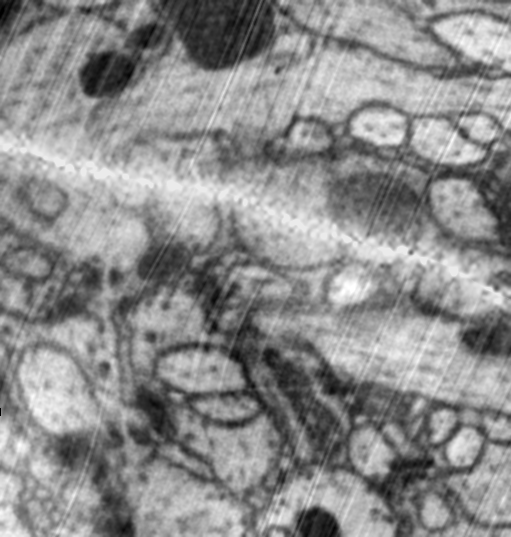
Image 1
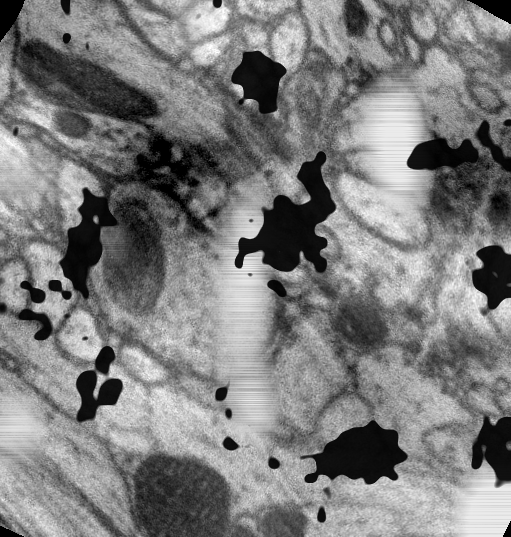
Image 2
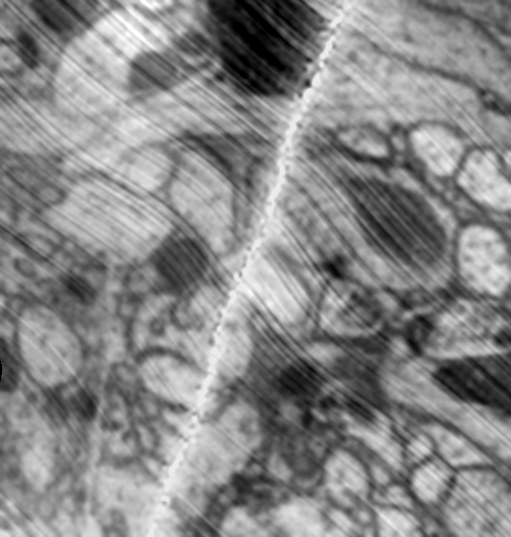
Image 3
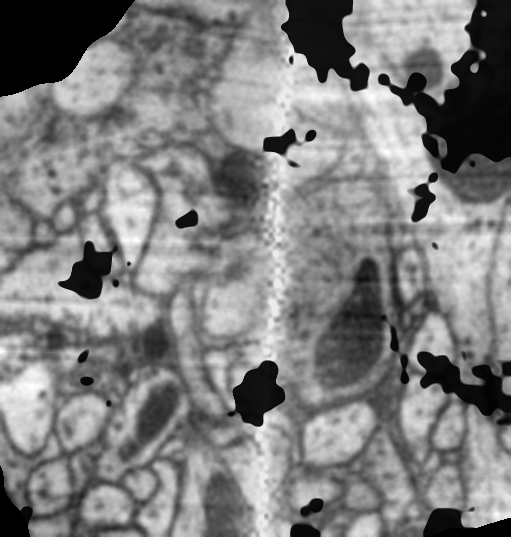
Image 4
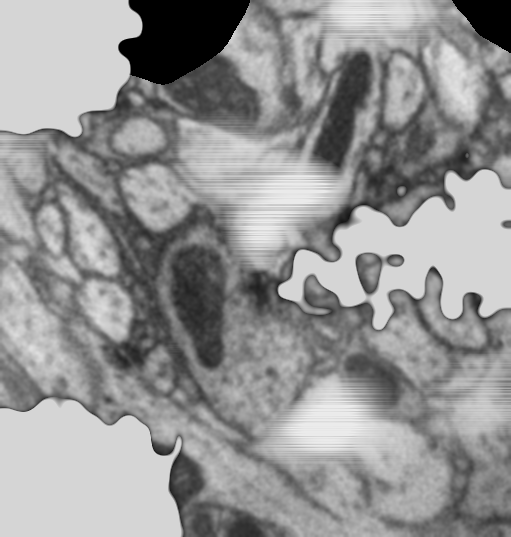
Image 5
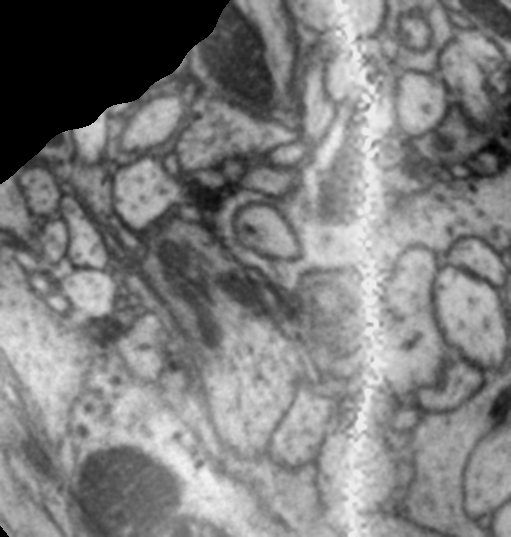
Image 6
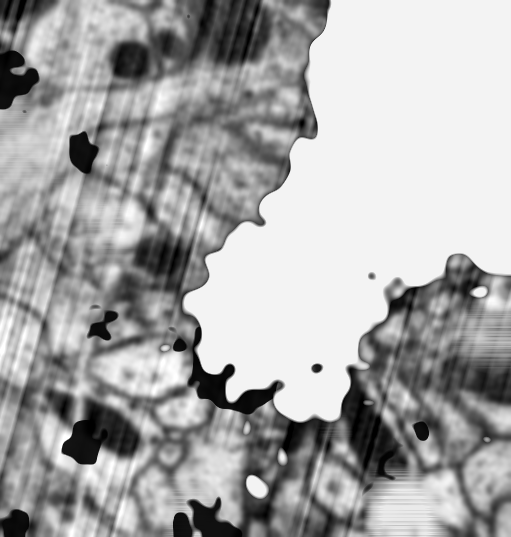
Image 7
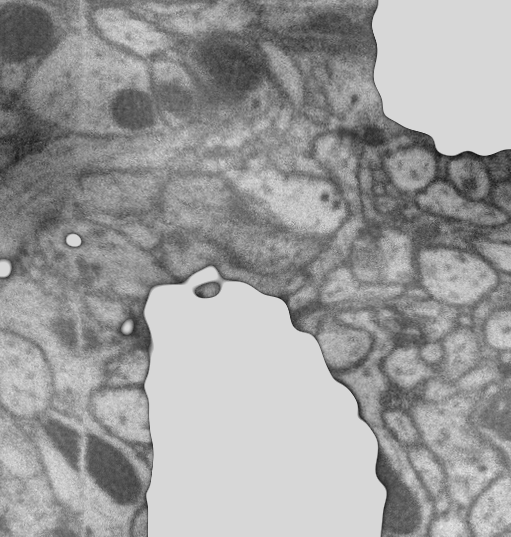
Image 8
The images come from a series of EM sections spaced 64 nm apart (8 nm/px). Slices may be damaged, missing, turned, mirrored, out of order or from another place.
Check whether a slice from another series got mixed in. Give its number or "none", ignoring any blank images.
none

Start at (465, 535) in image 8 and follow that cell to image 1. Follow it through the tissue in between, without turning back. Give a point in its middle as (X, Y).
(464, 451)

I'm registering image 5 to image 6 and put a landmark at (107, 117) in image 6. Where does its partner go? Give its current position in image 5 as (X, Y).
(96, 120)

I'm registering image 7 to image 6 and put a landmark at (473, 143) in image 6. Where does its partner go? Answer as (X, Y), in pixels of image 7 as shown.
(277, 495)

